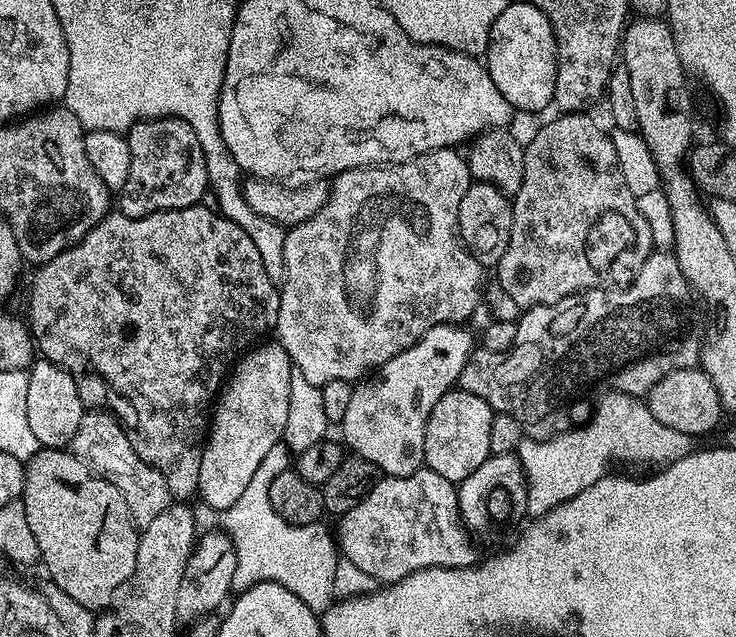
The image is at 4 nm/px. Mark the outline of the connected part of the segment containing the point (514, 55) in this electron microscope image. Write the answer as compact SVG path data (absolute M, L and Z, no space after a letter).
M509 2L493 22L488 39L486 67L498 94L517 113L540 112L552 104L556 81L556 35L542 10L527 2Z

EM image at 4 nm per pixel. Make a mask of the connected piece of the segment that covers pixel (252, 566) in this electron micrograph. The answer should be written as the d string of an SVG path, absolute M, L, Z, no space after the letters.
M282 442L276 444L268 451L266 458L258 462L258 470L254 470L254 478L250 478L238 502L222 513L222 528L232 539L236 555L232 586L233 589L243 590L262 582L274 582L298 594L298 598L302 598L312 612L323 614L334 603L332 591L336 588L338 561L334 551L334 536L328 533L324 522L298 526L287 524L278 514L274 514L274 506L270 506L270 482L274 482L278 474L289 471L289 468L288 448Z

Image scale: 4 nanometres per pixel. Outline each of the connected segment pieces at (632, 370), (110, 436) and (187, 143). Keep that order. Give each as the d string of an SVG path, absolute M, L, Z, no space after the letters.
M653 251L652 255L648 257L648 261L642 266L640 273L626 285L615 288L592 288L588 292L575 292L572 296L562 298L553 304L538 304L534 308L527 309L528 340L521 339L509 352L491 352L483 346L473 347L466 366L462 366L462 374L458 381L459 391L478 394L478 398L482 398L482 402L486 402L492 407L493 413L517 420L524 428L524 435L527 439L551 440L553 436L561 436L564 432L570 432L591 420L594 411L592 391L599 384L608 384L604 386L617 392L625 392L627 396L644 398L647 397L648 391L653 386L662 382L662 378L666 378L666 374L683 368L695 368L699 365L702 336L701 333L698 334L694 329L688 328L688 303L691 302L692 296L694 300L694 289L682 274L675 255L671 251Z
M85 411L82 422L78 422L78 430L74 430L74 438L70 445L73 456L77 456L91 472L95 472L106 482L110 482L126 498L126 510L130 510L130 518L137 529L143 530L162 510L166 510L170 503L166 478L154 470L130 446L130 438L126 438L124 428L111 411L104 412Z
M157 116L154 120L139 120L127 129L126 139L130 152L130 168L126 182L118 190L120 196L119 215L134 218L149 216L155 212L165 212L175 208L190 208L201 203L200 200L209 191L206 174L206 158L198 142L198 134L176 116Z

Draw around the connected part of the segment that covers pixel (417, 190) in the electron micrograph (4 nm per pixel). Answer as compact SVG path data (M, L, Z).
M439 148L401 164L351 168L335 173L331 177L328 197L322 210L318 210L314 218L295 224L293 228L285 231L284 279L278 288L280 309L276 315L274 336L286 350L286 354L290 354L295 371L300 372L302 378L306 378L306 382L321 385L339 380L359 381L383 366L390 358L394 358L394 354L402 354L402 350L414 346L418 338L426 334L426 330L439 324L464 324L475 314L476 307L480 304L480 291L484 288L486 268L468 253L464 241L460 238L458 206L462 206L462 198L466 198L466 190L474 181L468 169L467 159L458 153L456 148Z

